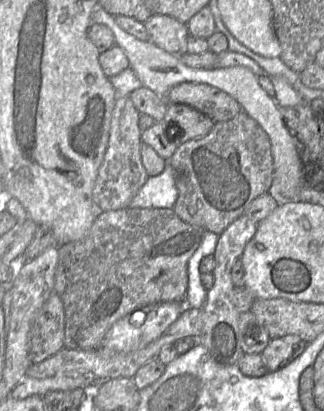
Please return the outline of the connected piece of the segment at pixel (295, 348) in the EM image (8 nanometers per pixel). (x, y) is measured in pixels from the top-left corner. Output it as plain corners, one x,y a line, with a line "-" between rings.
285,335
270,339
261,355
269,371
277,371
295,360
307,344
297,335

